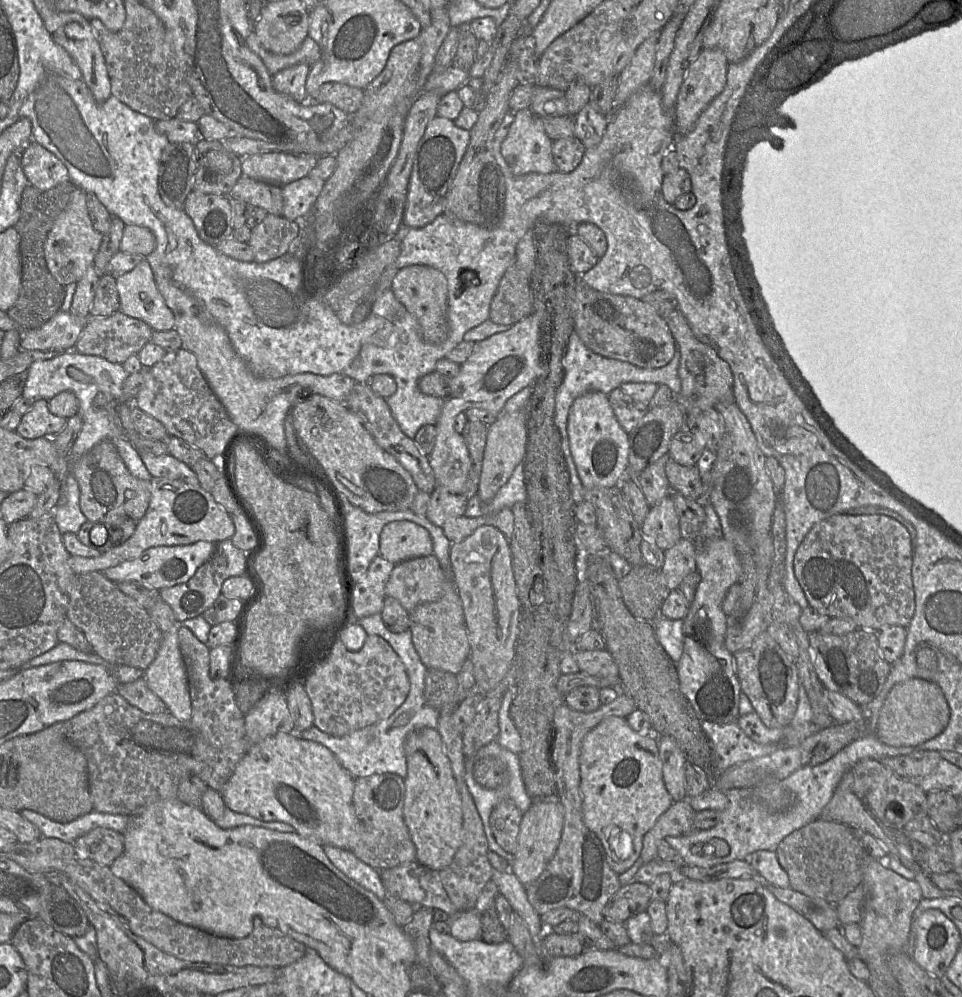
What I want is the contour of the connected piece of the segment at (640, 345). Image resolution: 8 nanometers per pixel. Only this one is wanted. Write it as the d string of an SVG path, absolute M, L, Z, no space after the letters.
M579 277L575 286L574 331L593 352L642 368L663 367L676 352L667 323L649 304L631 296L597 291Z

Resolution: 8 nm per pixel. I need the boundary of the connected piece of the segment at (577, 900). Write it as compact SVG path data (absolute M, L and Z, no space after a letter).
M620 692L613 702L601 705L593 712L576 711L565 703L555 710L551 761L554 765L558 799L563 806L563 828L554 857L542 874L525 887L529 903L540 916L559 908L568 908L600 925L605 919L603 915L605 905L622 887L618 874L609 865L600 839L586 827L583 820L579 756L584 737L602 720L609 716L626 719L636 709L634 700Z

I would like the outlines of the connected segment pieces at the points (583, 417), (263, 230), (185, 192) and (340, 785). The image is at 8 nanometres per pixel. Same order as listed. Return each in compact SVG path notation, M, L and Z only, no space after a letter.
M590 391L577 397L569 409L567 432L572 458L585 489L619 486L628 475L628 433L618 422L608 395Z
M268 213L251 231L247 242L254 252L254 262L265 263L287 254L302 232L302 222Z
M168 143L159 161L158 192L164 203L175 209L183 209L184 203L194 190L194 176L197 171L196 149L194 143Z
M277 733L248 747L220 793L225 806L234 812L262 821L285 822L293 826L302 837L321 845L352 851L362 841L364 833L364 827L353 806L354 786L355 778L329 749L290 733Z

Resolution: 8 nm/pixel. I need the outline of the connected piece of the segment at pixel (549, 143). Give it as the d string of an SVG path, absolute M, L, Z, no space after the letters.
M530 108L514 113L514 121L501 145L501 153L515 175L548 174L557 170L552 152L553 140L542 128L539 117Z

